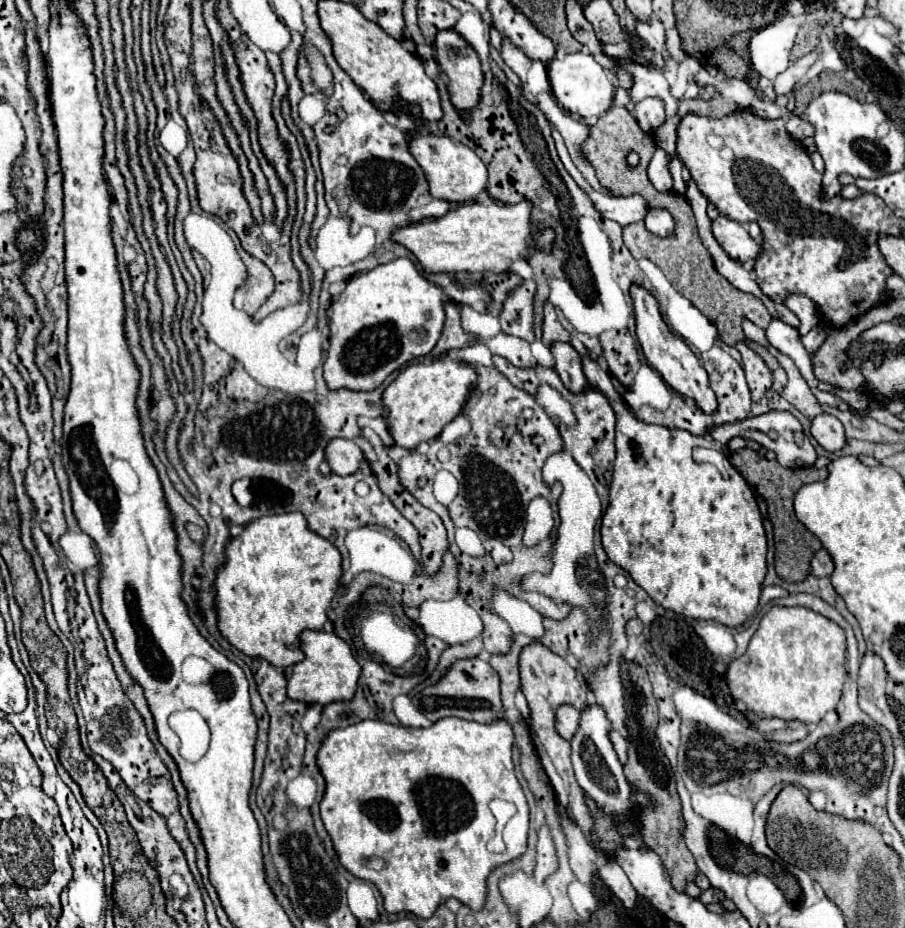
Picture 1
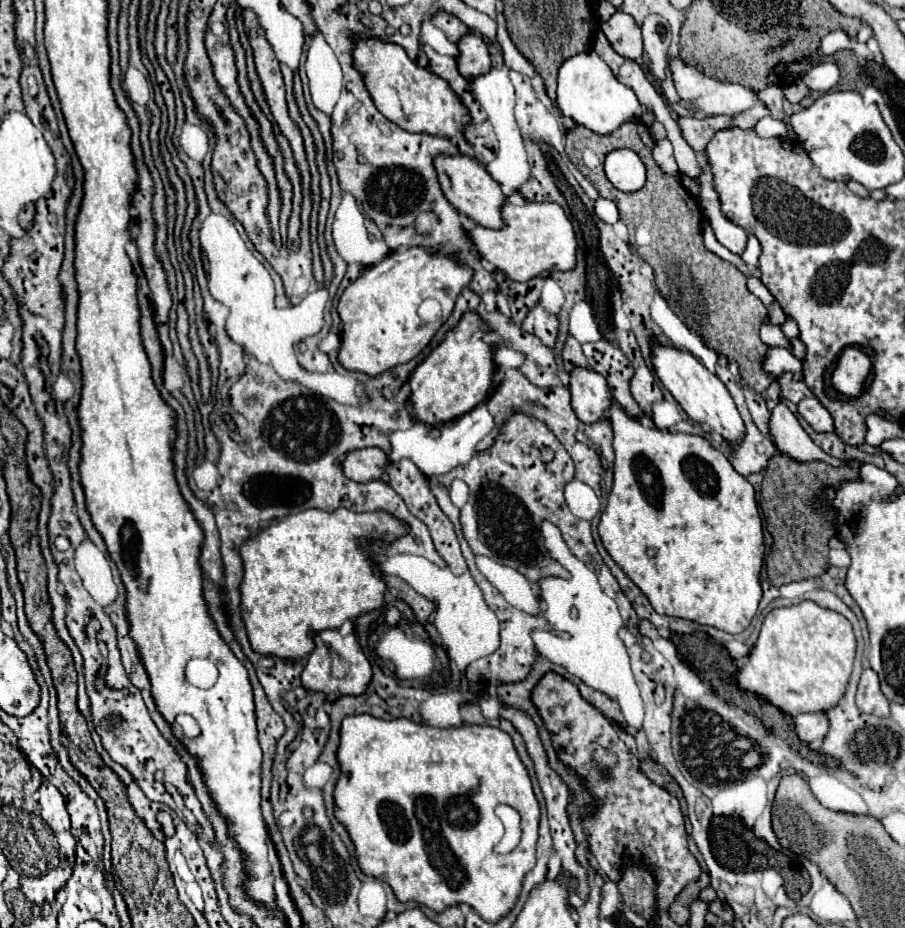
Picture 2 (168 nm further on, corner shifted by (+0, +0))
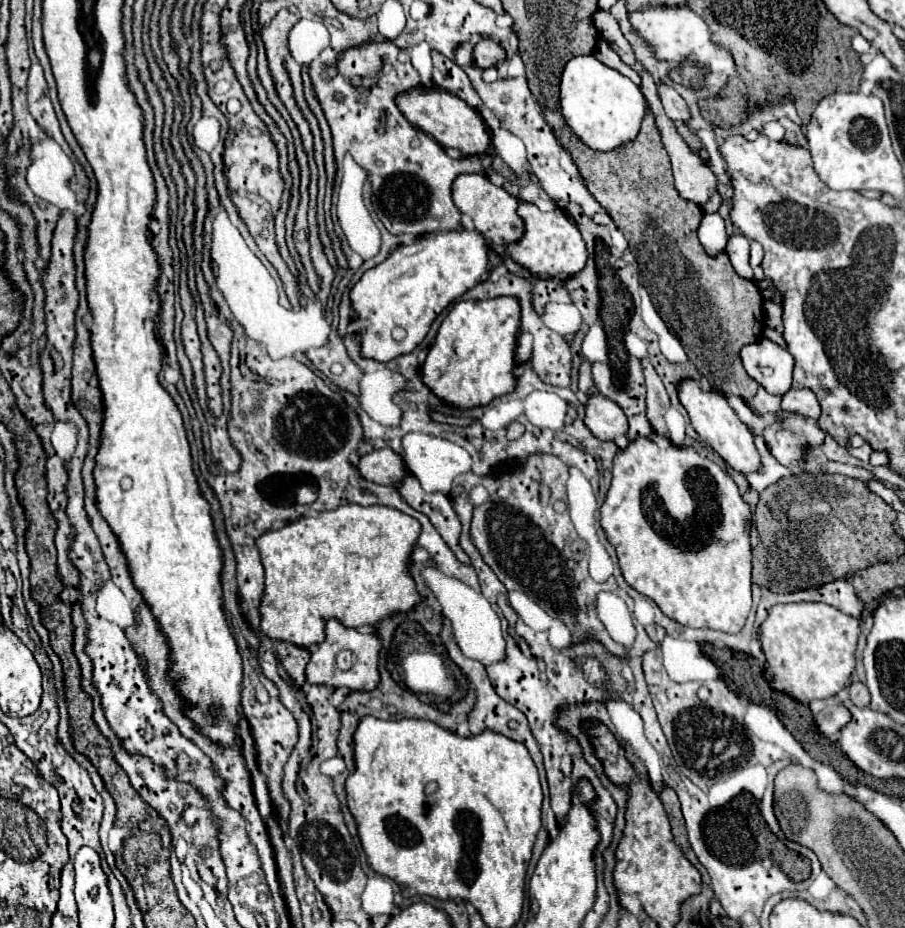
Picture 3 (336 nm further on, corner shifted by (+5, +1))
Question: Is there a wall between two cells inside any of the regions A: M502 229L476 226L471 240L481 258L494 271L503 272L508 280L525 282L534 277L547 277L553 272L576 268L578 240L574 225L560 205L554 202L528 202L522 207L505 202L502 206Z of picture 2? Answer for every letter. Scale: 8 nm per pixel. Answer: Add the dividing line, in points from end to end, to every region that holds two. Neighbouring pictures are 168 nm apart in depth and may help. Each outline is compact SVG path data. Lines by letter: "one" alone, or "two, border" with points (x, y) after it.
A: one

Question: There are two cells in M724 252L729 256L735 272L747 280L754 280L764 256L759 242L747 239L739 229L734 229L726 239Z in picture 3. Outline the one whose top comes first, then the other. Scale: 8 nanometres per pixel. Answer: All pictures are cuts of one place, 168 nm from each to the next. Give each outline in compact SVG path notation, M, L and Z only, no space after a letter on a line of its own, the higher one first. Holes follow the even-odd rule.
M734 229L726 239L724 252L729 256L735 272L747 280L754 280L756 270L749 265L750 239L747 239L739 229Z
M755 240L750 241L749 265L751 265L751 267L753 267L755 270L759 269L763 260L763 256L764 250L761 247L761 244Z

